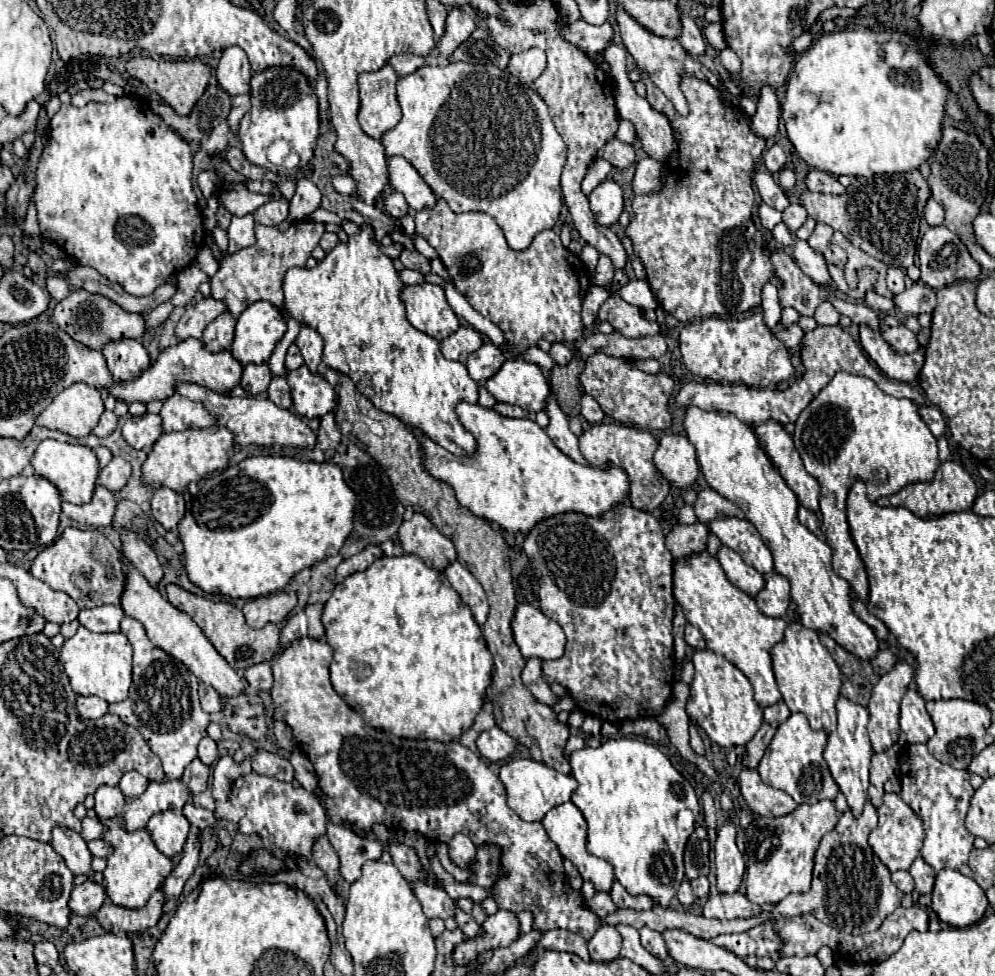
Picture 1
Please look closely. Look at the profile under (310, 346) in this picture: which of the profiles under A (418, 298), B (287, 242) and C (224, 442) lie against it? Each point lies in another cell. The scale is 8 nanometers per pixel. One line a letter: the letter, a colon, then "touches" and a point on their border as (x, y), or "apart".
A: apart
B: apart
C: apart

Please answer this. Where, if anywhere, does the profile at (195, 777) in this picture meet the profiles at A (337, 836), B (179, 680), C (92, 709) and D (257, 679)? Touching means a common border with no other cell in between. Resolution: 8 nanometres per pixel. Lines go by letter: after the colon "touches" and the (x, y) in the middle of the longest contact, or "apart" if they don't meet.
A: apart
B: touches (188, 764)
C: apart
D: apart

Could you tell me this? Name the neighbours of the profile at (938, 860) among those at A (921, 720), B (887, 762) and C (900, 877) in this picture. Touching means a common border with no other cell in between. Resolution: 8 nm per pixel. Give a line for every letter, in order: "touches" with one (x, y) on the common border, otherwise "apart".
A: touches (914, 744)
B: touches (900, 764)
C: apart

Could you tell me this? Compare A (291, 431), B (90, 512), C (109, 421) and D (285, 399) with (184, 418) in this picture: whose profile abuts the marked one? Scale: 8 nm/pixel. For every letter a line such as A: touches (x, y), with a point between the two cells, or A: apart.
A: touches (200, 402)
B: apart
C: apart
D: apart

